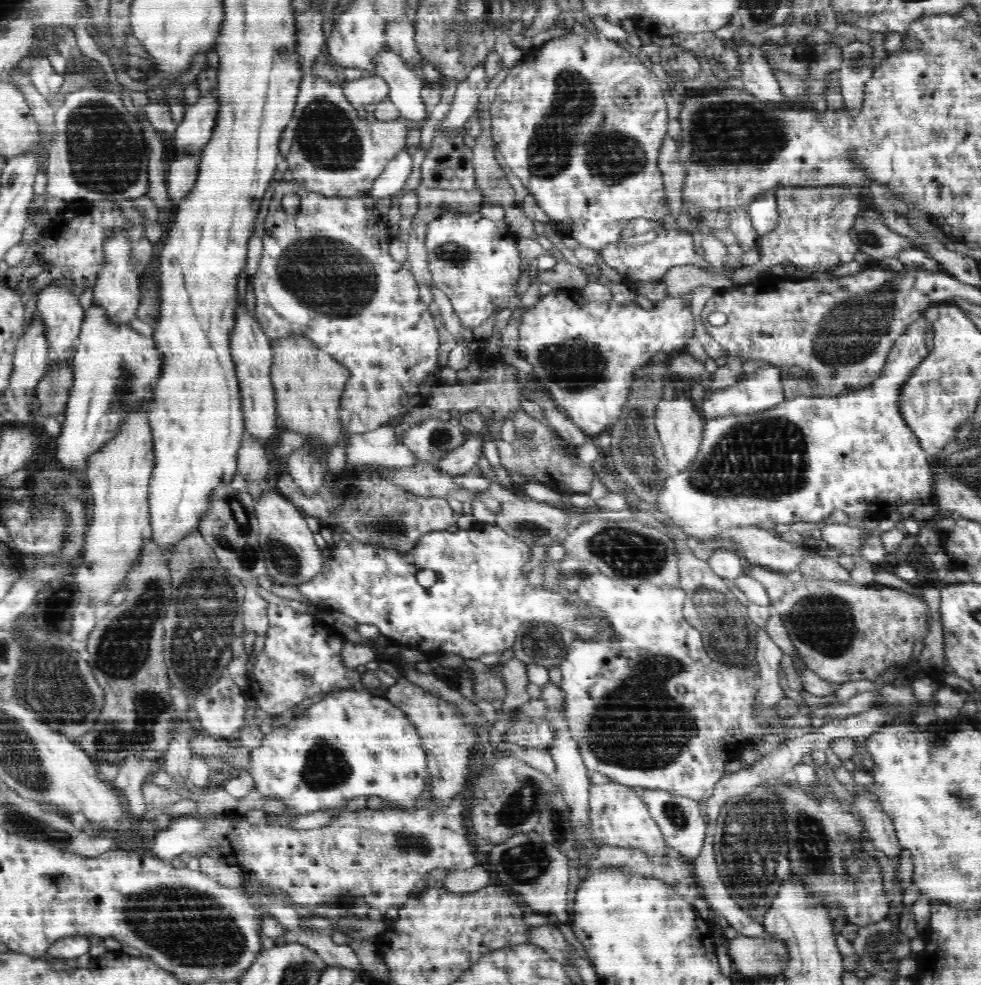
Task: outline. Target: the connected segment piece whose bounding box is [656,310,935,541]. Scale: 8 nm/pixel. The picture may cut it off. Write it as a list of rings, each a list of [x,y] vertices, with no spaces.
[[[923,310],[918,313],[918,316],[914,318],[912,322],[910,322],[909,326],[905,329],[903,333],[901,333],[900,337],[897,337],[895,345],[892,347],[892,350],[889,352],[889,357],[887,363],[884,366],[883,374],[880,375],[878,380],[872,382],[872,384],[865,385],[862,389],[855,389],[852,392],[839,393],[833,397],[827,396],[795,396],[790,400],[787,398],[783,403],[777,404],[775,407],[767,408],[766,410],[750,413],[750,414],[731,414],[726,416],[712,417],[710,420],[704,419],[704,430],[703,437],[701,440],[701,445],[699,451],[697,452],[696,458],[692,461],[692,464],[688,465],[688,468],[681,470],[678,474],[669,476],[664,481],[664,486],[660,489],[660,492],[657,493],[656,505],[659,509],[666,513],[667,516],[677,525],[680,526],[683,530],[682,533],[684,535],[688,535],[690,539],[698,538],[699,540],[714,540],[717,538],[718,534],[722,532],[724,529],[728,528],[736,528],[737,526],[744,525],[755,525],[757,528],[768,528],[772,529],[777,524],[791,525],[793,522],[808,522],[808,524],[820,524],[821,521],[832,520],[832,516],[836,516],[836,512],[845,512],[849,518],[874,518],[879,519],[883,517],[886,513],[892,512],[892,509],[896,508],[904,508],[904,504],[924,504],[924,502],[929,501],[931,497],[934,495],[934,485],[935,480],[933,477],[933,468],[930,468],[928,465],[928,452],[924,451],[918,437],[908,428],[906,421],[902,418],[901,410],[899,407],[899,394],[901,388],[905,385],[905,382],[910,378],[912,371],[922,362],[922,359],[925,359],[929,353],[928,348],[926,347],[926,337],[924,336],[924,328],[927,327],[926,324],[926,316]]]

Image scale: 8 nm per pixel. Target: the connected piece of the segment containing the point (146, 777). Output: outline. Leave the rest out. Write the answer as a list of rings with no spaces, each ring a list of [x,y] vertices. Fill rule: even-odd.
[[[142,753],[131,754],[119,764],[119,773],[111,782],[128,798],[132,812],[142,815],[146,812],[146,803],[142,795],[142,785],[148,782],[158,770],[160,761],[142,756]]]

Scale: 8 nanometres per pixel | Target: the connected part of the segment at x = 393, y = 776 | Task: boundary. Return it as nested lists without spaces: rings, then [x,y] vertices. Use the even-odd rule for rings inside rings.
[[[358,688],[327,693],[288,724],[274,727],[263,736],[261,745],[249,752],[248,771],[254,779],[255,789],[264,798],[278,798],[286,807],[282,814],[266,814],[268,824],[278,824],[278,827],[302,814],[343,807],[358,796],[380,796],[386,804],[410,810],[422,794],[429,776],[421,738],[404,712],[386,697]]]

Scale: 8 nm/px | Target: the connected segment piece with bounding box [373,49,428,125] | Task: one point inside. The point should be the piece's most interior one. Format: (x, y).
(404, 88)

